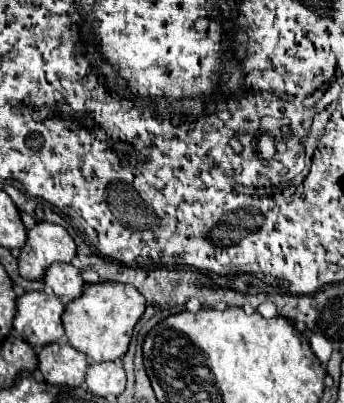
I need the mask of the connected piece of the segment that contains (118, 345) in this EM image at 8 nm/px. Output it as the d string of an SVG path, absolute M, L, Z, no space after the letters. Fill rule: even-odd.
M96 282L86 284L82 298L66 304L62 314L62 326L66 332L66 340L72 348L86 354L88 362L118 362L130 344L132 330L140 316L144 314L146 300L144 296L130 284L122 282Z

